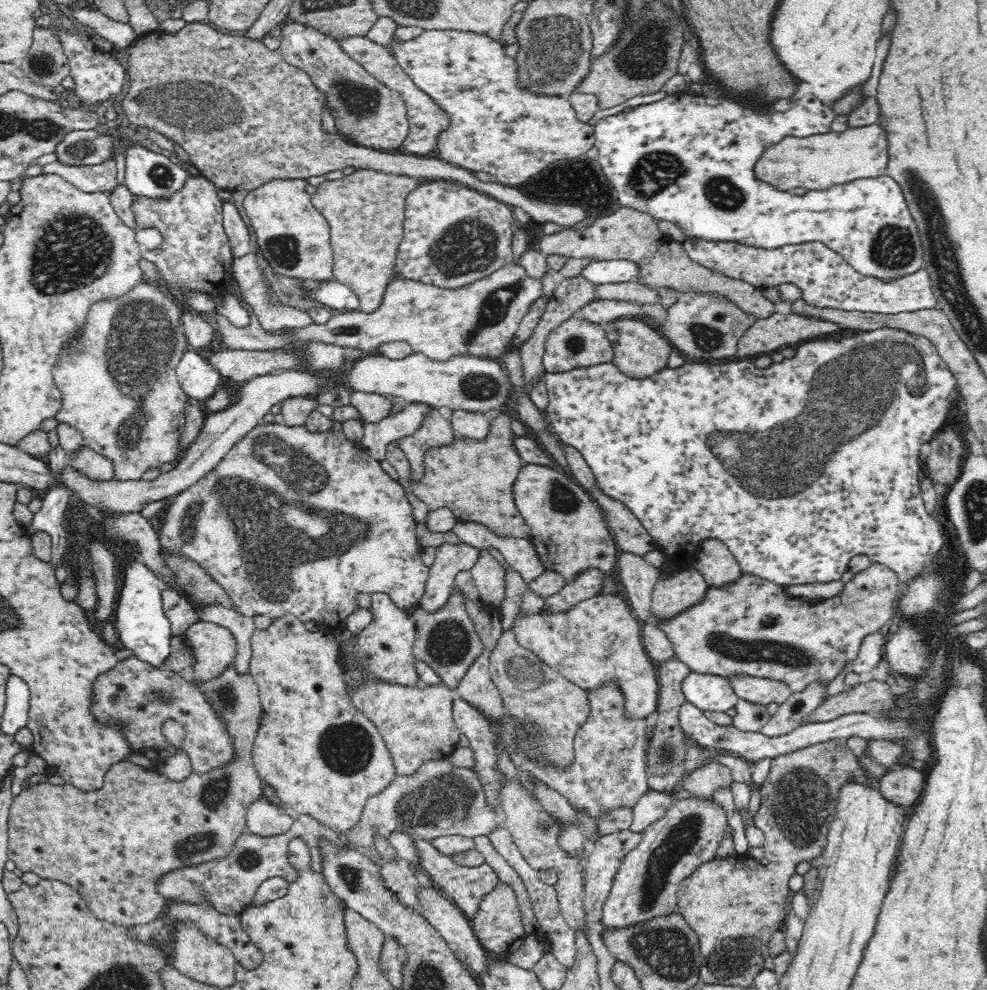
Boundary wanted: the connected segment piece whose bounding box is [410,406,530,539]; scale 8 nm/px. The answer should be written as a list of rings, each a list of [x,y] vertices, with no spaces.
[[[515,406],[514,412],[506,411],[506,412],[498,412],[497,415],[493,415],[490,417],[490,434],[486,436],[486,438],[482,440],[474,440],[474,439],[454,439],[454,442],[450,444],[450,446],[440,446],[440,448],[430,448],[424,456],[424,466],[423,466],[423,475],[422,480],[420,482],[415,482],[415,480],[410,480],[410,488],[412,489],[412,494],[420,500],[420,502],[424,502],[426,506],[431,511],[438,510],[440,508],[449,508],[453,515],[457,518],[458,521],[461,522],[474,522],[480,523],[484,526],[488,527],[489,530],[495,532],[498,536],[513,536],[514,538],[526,538],[530,539],[530,528],[528,528],[528,524],[524,520],[524,517],[520,514],[520,511],[516,508],[513,499],[513,487],[516,483],[518,472],[524,466],[522,458],[519,456],[519,453],[515,450],[513,446],[513,439],[516,438],[513,434],[511,425],[512,421],[516,419],[515,414]]]

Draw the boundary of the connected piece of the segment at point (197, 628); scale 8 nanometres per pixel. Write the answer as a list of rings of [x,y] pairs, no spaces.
[[[199,620],[185,634],[196,658],[195,665],[187,675],[194,686],[221,675],[230,663],[234,663],[238,644],[226,627]]]

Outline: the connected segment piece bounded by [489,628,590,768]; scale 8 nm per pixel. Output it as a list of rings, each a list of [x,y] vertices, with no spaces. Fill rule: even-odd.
[[[511,628],[501,634],[489,663],[491,679],[501,693],[506,715],[525,726],[519,748],[529,758],[551,762],[558,768],[572,764],[576,732],[590,716],[587,692],[518,644]]]

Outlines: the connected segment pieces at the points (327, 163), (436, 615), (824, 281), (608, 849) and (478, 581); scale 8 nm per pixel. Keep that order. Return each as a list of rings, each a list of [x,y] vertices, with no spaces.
[[[194,22],[186,23],[176,34],[156,30],[139,35],[128,49],[130,57],[125,66],[130,82],[122,106],[129,122],[134,123],[134,126],[151,128],[152,132],[163,133],[168,140],[175,141],[189,154],[200,174],[220,188],[251,191],[270,180],[307,179],[353,166],[356,169],[371,168],[414,179],[424,177],[430,181],[456,181],[508,204],[511,208],[520,206],[532,220],[541,224],[556,223],[563,228],[575,227],[589,216],[580,206],[528,200],[515,186],[498,182],[484,183],[463,166],[458,167],[436,156],[389,154],[352,144],[340,134],[326,133],[322,129],[324,93],[312,83],[306,72],[288,64],[280,49],[272,51],[260,40],[223,34],[205,23]]]
[[[453,590],[447,603],[437,611],[428,612],[416,606],[411,613],[416,629],[413,644],[415,658],[428,664],[448,688],[455,690],[468,668],[482,654],[482,640],[474,630],[474,623],[466,611],[462,590]]]
[[[687,237],[683,245],[696,264],[728,278],[743,280],[759,288],[778,287],[782,283],[796,284],[802,289],[801,298],[810,306],[817,306],[817,308],[897,315],[903,312],[934,309],[937,304],[930,275],[924,267],[912,274],[891,281],[882,281],[876,277],[861,275],[840,254],[820,241],[765,249],[736,241],[708,241]]]
[[[626,829],[614,832],[614,834],[600,836],[594,842],[594,851],[588,858],[585,858],[586,861],[583,865],[585,869],[585,881],[583,882],[584,920],[586,920],[586,923],[600,922],[603,918],[603,907],[610,895],[615,874],[618,872],[626,854],[641,841],[642,835],[643,831],[634,833]]]
[[[483,550],[471,574],[482,602],[499,607],[506,598],[506,569],[488,550]]]

